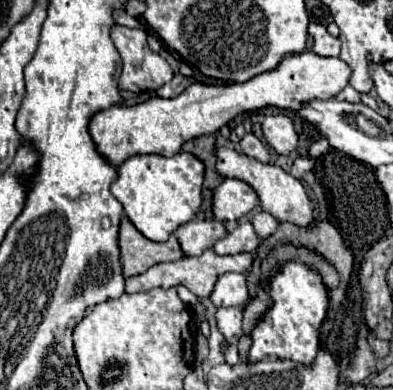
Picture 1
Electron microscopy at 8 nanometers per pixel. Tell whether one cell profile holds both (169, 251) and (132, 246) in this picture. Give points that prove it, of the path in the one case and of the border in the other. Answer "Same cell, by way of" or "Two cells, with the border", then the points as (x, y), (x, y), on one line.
Same cell, by way of (148, 249)

